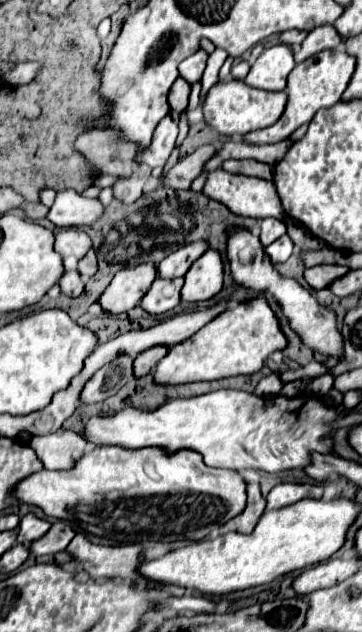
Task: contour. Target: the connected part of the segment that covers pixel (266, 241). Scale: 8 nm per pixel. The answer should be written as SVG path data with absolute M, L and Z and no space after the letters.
M263 219L261 223L261 243L263 247L271 245L275 239L279 239L281 235L285 235L285 223L279 219Z

